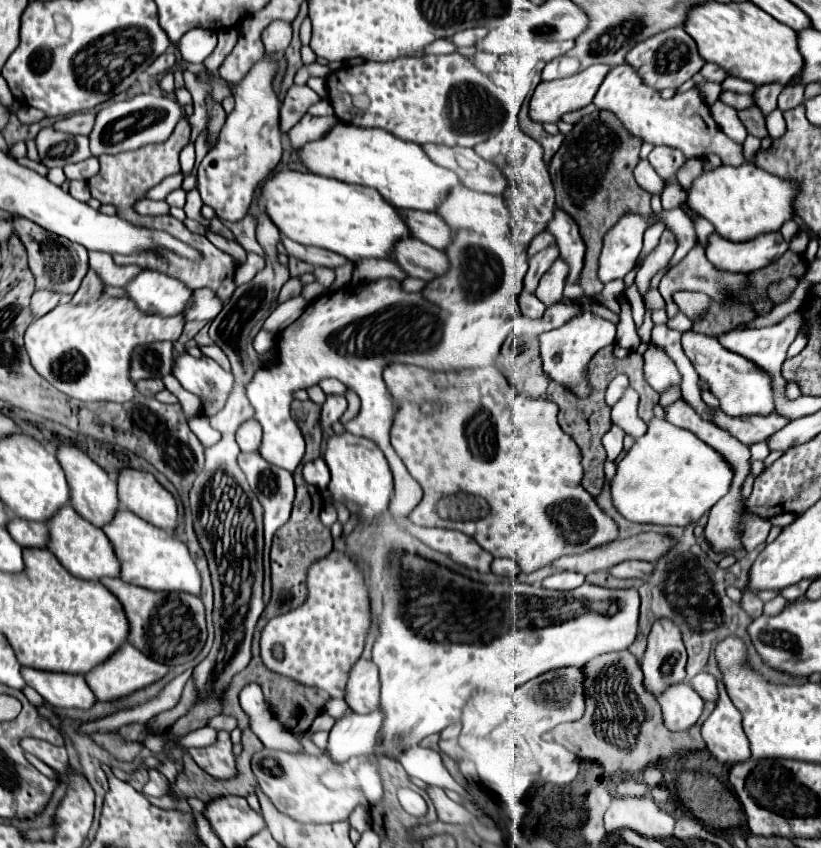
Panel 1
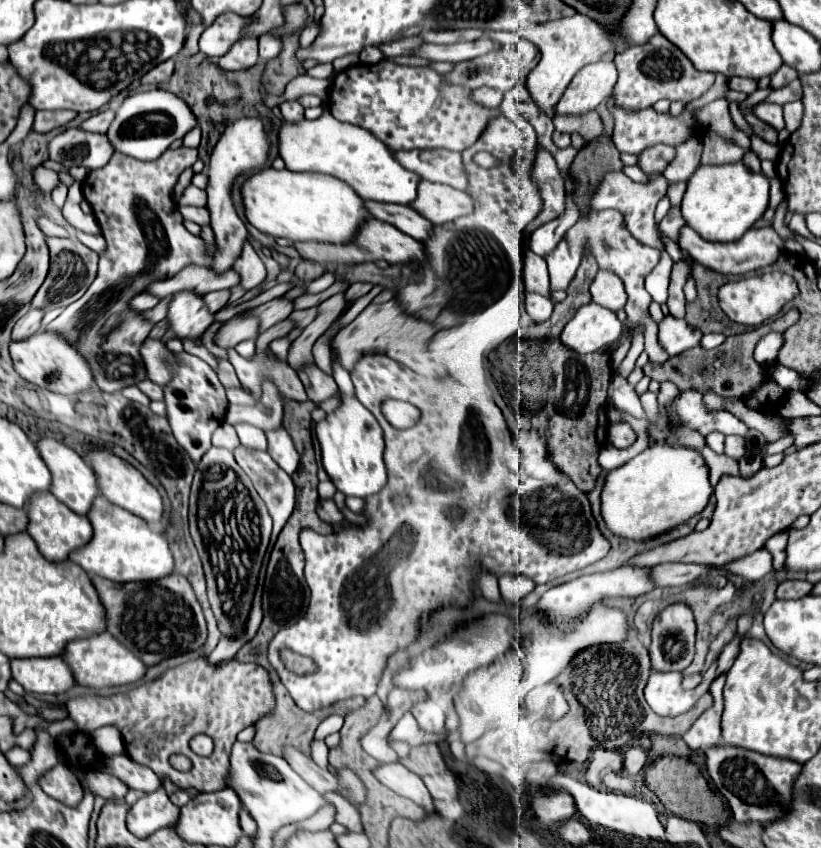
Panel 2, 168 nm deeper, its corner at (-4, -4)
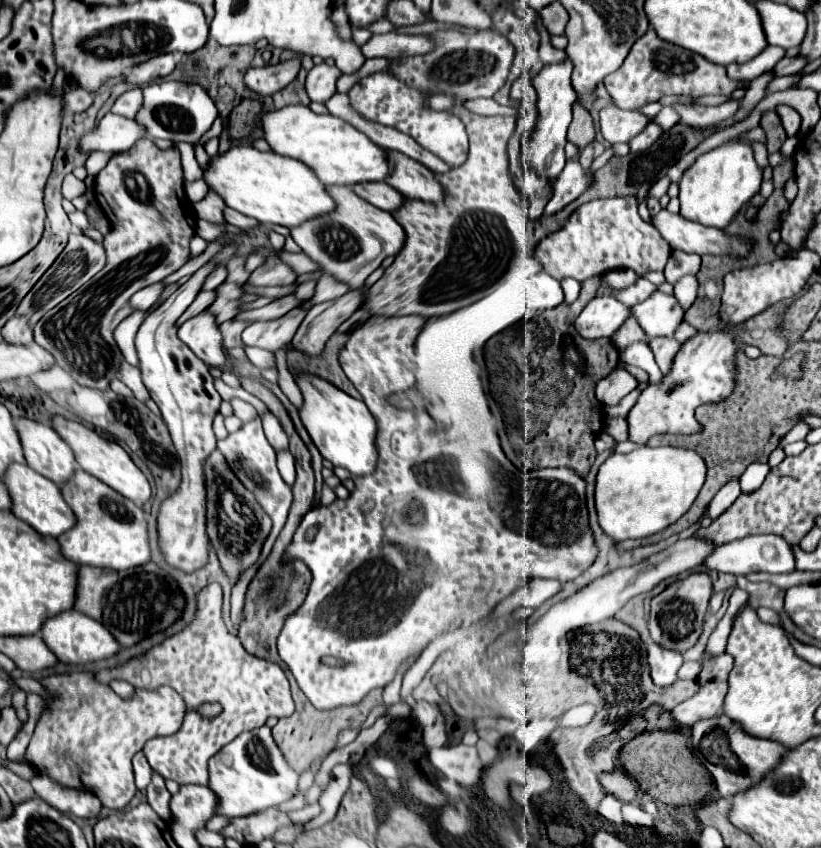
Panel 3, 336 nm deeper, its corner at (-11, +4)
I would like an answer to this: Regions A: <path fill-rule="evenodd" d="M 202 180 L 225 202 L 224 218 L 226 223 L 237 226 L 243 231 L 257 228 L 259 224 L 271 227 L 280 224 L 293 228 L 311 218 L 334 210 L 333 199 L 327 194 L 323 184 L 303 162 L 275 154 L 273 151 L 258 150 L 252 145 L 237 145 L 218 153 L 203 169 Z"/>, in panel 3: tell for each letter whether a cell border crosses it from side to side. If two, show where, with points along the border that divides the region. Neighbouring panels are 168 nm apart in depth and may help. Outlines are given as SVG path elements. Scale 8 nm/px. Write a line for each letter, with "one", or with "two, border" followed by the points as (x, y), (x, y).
A: two, border (226, 207), (231, 207), (244, 215), (254, 217), (260, 223)

